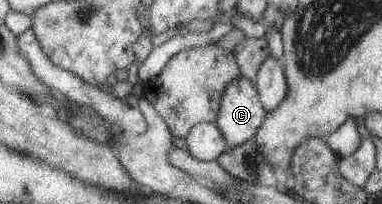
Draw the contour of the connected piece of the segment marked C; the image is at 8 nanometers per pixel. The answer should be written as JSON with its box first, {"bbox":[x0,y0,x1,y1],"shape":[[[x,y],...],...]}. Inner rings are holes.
{"bbox":[215,76,269,148],"shape":[[[240,76],[237,80],[231,81],[225,89],[221,101],[221,111],[215,122],[225,135],[230,147],[235,148],[254,138],[256,132],[262,127],[262,124],[265,123],[266,116],[268,115],[269,112],[261,102],[261,97],[255,82],[244,76]]]}

